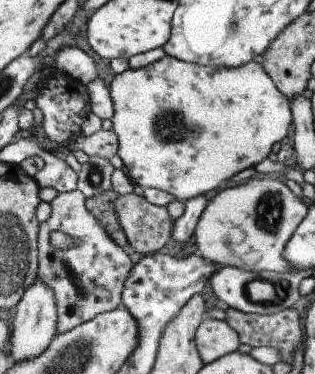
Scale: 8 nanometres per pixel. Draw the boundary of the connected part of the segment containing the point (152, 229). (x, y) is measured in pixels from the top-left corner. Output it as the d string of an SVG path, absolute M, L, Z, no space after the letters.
M129 193L117 196L113 210L128 245L136 253L156 253L169 242L173 221L164 206L149 204L143 196Z

